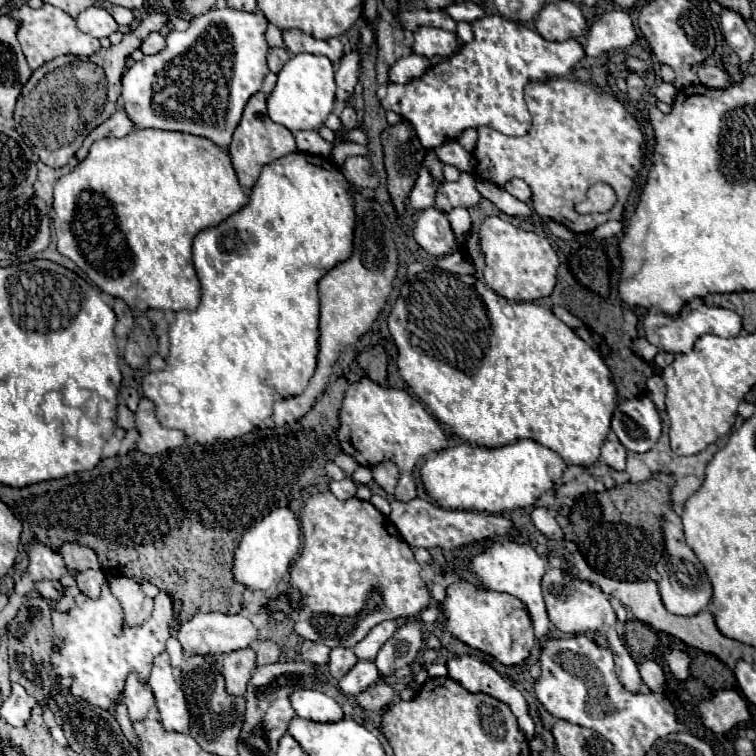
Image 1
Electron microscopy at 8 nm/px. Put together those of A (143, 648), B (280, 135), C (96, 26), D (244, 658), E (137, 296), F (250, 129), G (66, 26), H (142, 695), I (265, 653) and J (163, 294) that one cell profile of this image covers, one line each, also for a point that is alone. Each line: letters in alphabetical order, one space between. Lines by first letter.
A
B F
C
D
E J
G
H
I

